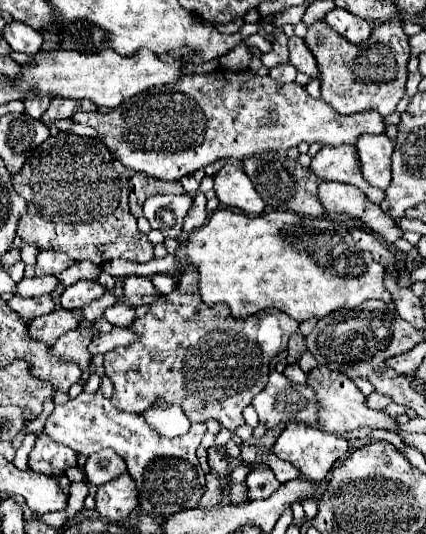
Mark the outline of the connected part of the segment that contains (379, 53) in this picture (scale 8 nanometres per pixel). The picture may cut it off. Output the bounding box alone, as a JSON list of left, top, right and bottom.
[304,20,410,116]

